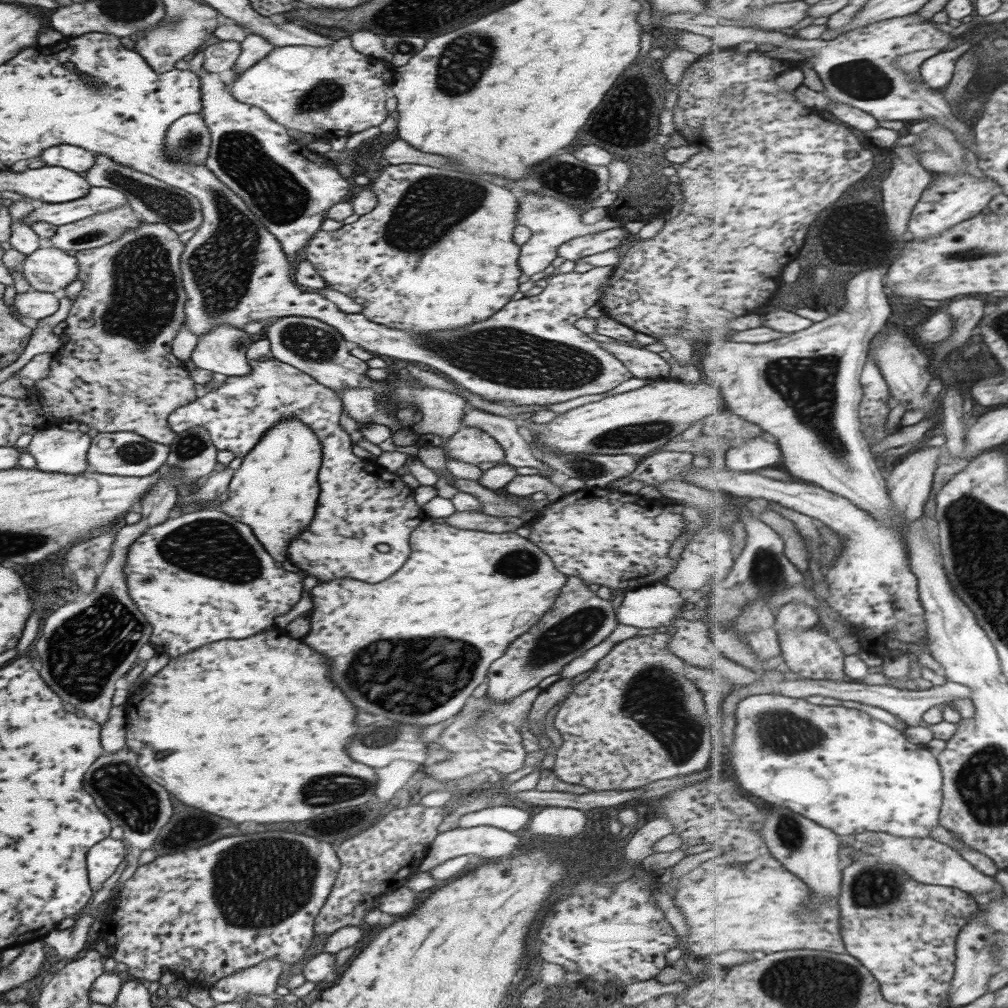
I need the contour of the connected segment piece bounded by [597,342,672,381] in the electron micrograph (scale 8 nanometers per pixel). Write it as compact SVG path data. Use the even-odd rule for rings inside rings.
M598 343L599 348L609 352L613 358L617 358L633 378L648 380L672 380L669 377L669 361L663 360L655 352L648 352L644 348L620 346L619 344Z

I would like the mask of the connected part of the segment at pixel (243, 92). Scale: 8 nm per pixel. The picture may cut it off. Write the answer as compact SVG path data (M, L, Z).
M349 36L335 40L323 48L312 46L273 47L262 59L243 69L230 84L236 101L260 108L273 122L285 129L312 134L328 142L337 136L348 136L369 127L378 127L386 118L385 99L396 67L379 59L372 59L351 47Z

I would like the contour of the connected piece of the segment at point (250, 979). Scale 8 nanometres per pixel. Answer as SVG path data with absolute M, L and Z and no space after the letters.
M267 959L255 966L228 974L216 980L207 988L211 1000L216 1003L228 1003L236 996L263 994L274 996L273 992L283 963L277 959Z

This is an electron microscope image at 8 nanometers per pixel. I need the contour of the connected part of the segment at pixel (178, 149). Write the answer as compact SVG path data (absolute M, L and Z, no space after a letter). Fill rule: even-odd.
M200 113L184 114L169 124L164 153L174 160L204 164L210 149L210 133Z

